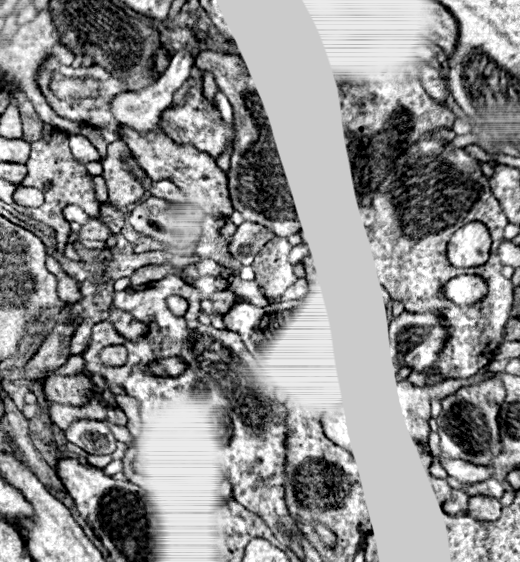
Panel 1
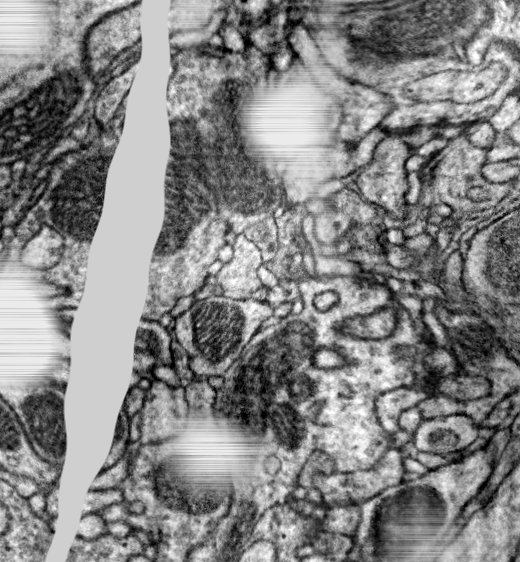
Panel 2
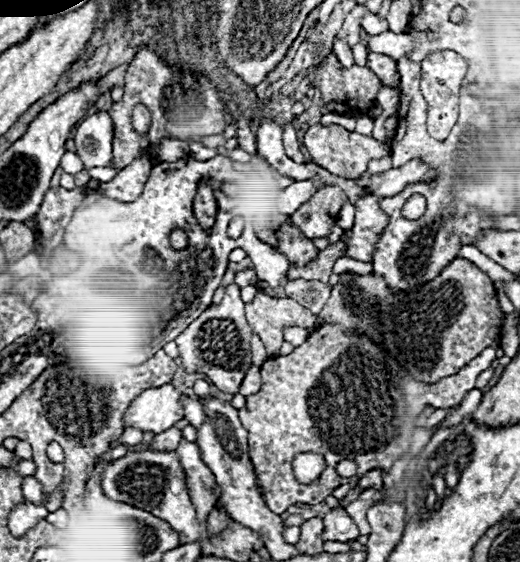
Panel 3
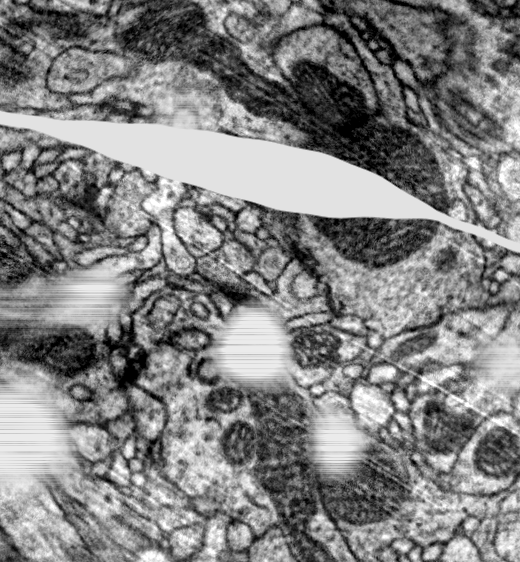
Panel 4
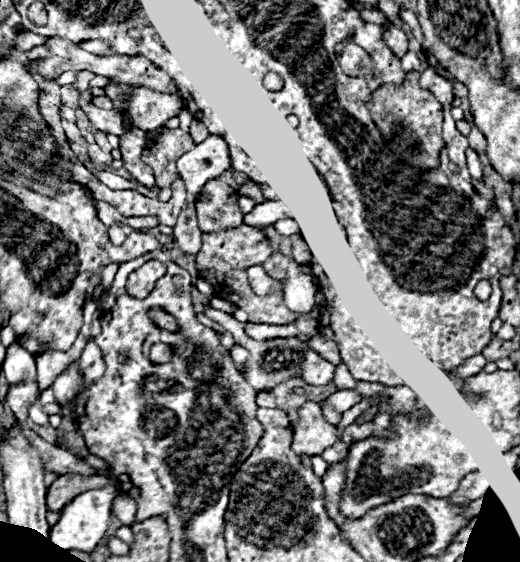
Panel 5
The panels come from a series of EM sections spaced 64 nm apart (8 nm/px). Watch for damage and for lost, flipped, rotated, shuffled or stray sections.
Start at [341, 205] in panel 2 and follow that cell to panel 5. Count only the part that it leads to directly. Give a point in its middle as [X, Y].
[219, 209]

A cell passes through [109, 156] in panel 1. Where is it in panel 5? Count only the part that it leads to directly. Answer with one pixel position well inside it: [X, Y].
[165, 147]

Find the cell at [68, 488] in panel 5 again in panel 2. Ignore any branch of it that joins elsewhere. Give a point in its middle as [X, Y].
[342, 519]

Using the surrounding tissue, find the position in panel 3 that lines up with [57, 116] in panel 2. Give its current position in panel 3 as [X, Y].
[443, 447]

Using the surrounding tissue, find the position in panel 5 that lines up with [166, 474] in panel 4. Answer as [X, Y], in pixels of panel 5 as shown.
[78, 424]

